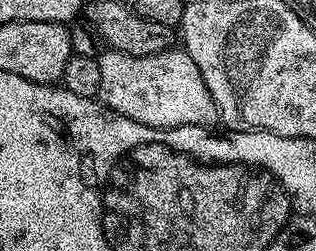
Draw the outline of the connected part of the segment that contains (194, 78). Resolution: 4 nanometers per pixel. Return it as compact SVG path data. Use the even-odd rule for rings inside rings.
M173 47L158 55L145 57L108 49L99 54L98 60L102 67L99 100L107 108L118 111L118 115L126 115L134 119L134 123L155 129L173 129L187 125L212 127L217 124L218 114L210 95L210 87L206 87L206 79L202 79L198 63L194 63L194 59L190 59L183 48Z

